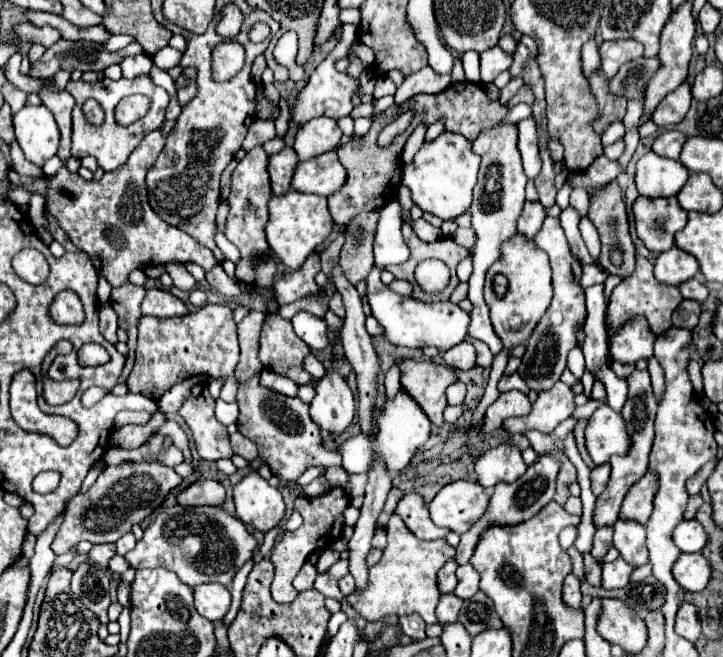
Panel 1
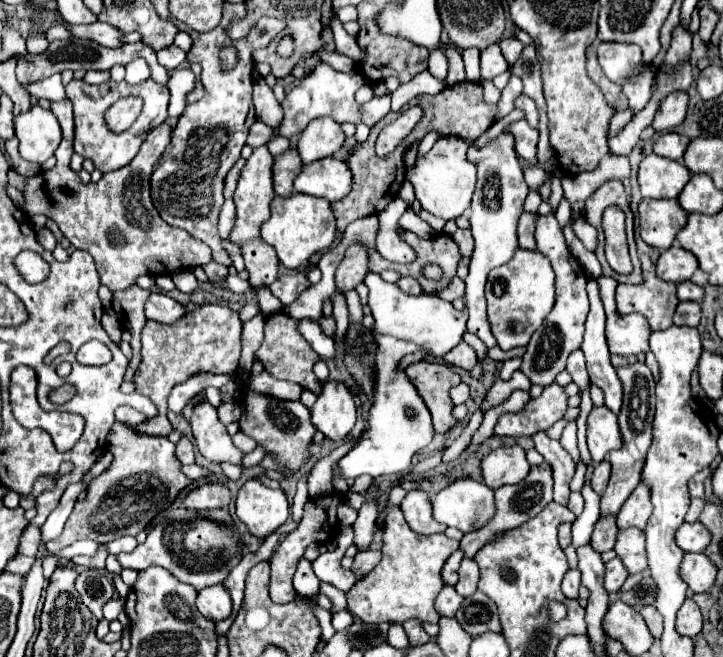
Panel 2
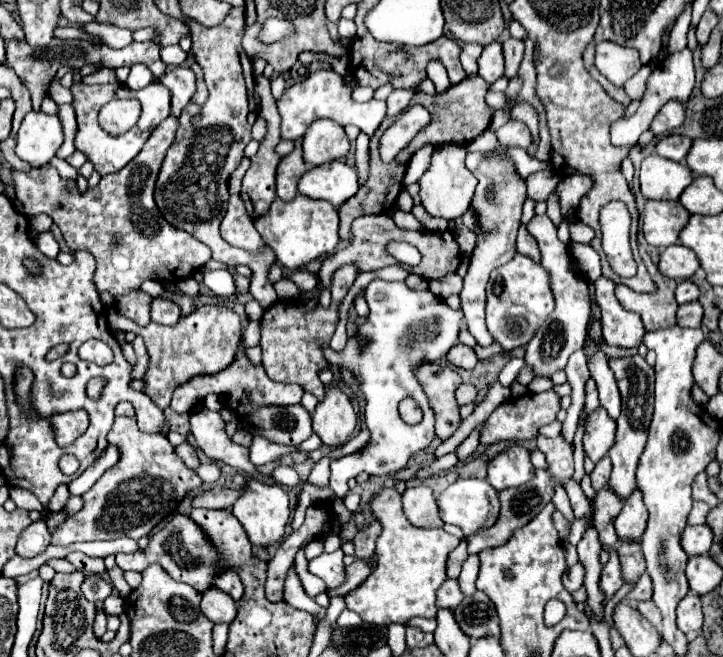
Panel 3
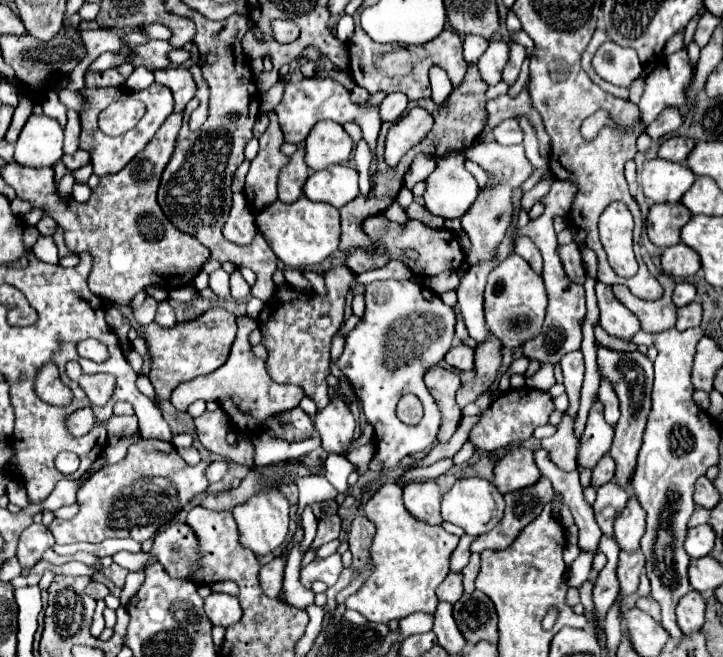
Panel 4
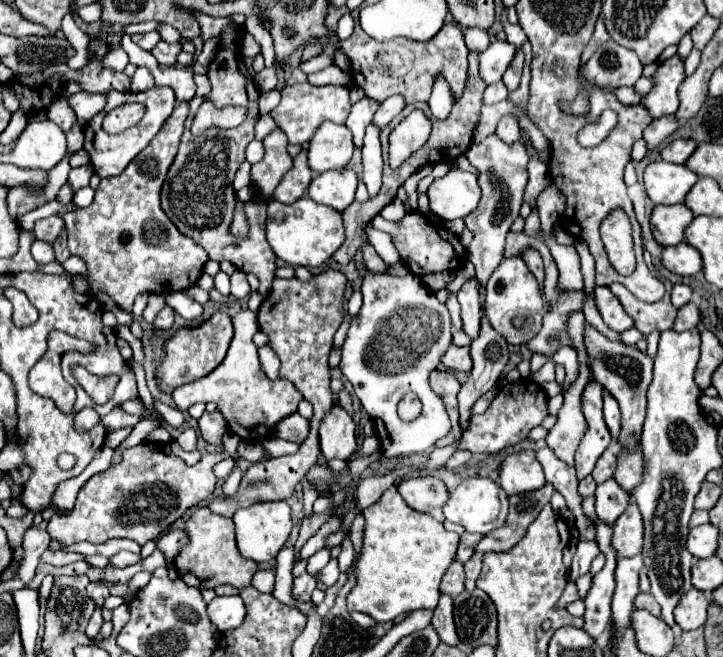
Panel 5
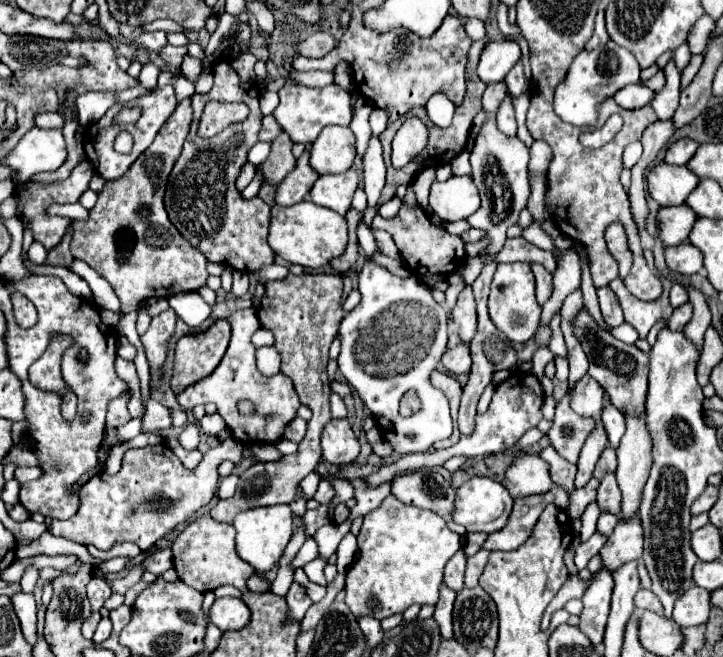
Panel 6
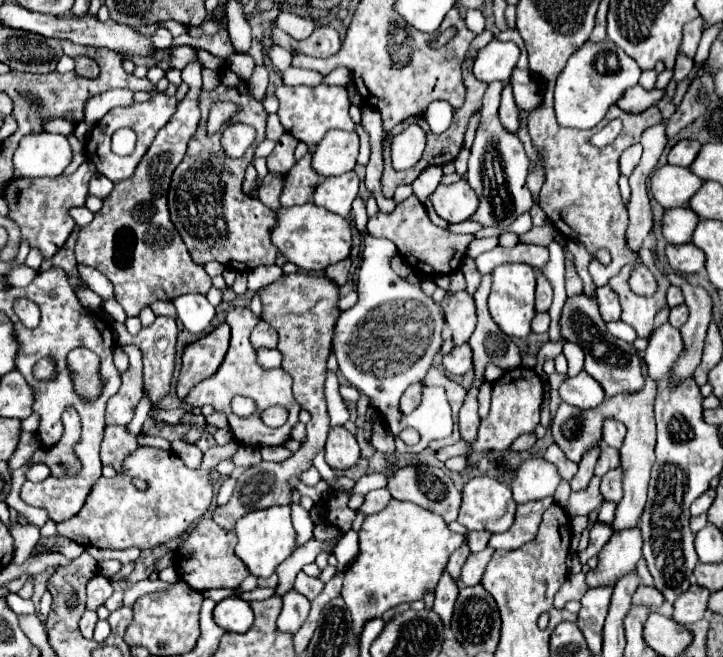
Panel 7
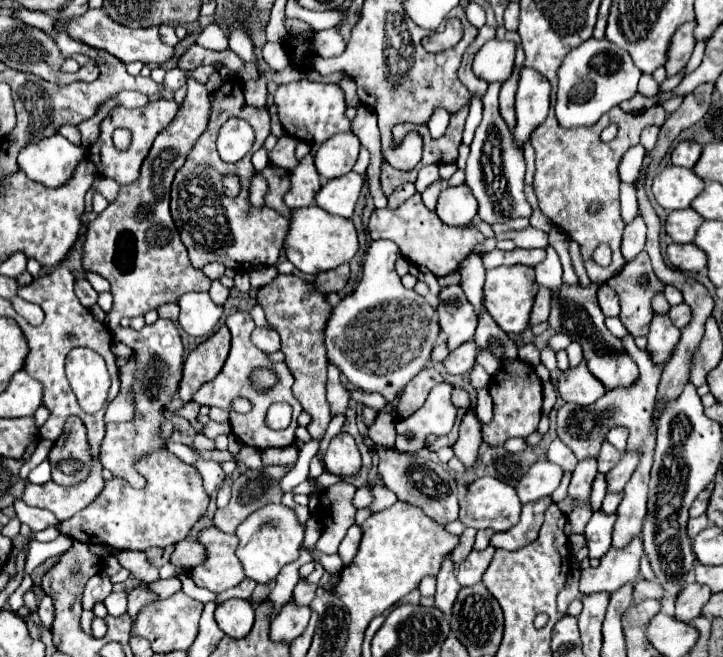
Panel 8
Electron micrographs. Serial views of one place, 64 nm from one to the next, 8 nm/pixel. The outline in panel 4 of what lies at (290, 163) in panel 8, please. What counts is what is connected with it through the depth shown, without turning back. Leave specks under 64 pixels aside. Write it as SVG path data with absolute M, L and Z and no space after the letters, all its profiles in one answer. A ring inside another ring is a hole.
M274 110L266 112L266 116L270 118L270 126L260 136L260 150L258 156L252 160L244 184L244 196L252 212L260 212L276 200L278 172L288 162L288 156L280 152L284 138L278 126L278 116Z

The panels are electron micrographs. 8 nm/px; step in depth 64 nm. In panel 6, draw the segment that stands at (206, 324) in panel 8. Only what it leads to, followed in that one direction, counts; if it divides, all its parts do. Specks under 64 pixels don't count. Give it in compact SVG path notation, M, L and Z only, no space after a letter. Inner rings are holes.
M180 292L170 296L168 304L188 326L200 326L210 316L210 306L196 292Z

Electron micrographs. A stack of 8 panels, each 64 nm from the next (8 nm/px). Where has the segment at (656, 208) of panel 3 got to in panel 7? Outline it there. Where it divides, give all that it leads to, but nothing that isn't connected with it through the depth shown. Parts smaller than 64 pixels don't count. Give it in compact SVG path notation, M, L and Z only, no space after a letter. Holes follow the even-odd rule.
M672 208L662 216L662 236L668 244L686 244L698 224L698 214L692 208Z

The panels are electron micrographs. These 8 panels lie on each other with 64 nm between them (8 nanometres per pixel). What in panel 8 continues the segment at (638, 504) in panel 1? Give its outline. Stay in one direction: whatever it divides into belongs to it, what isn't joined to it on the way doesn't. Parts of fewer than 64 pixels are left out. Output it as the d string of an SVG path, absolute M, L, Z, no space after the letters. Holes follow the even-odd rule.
M638 536L636 540L632 540L632 544L628 544L628 548L610 548L600 558L598 568L582 570L580 592L614 592L626 582L636 582L638 564L642 556L642 540Z

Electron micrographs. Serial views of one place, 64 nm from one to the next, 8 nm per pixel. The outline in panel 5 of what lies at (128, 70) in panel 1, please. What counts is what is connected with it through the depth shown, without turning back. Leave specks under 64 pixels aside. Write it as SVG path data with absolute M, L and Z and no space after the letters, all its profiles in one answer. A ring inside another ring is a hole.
M138 68L136 74L130 78L130 90L132 92L140 92L140 90L148 90L150 86L154 86L154 78L150 74L148 68Z

